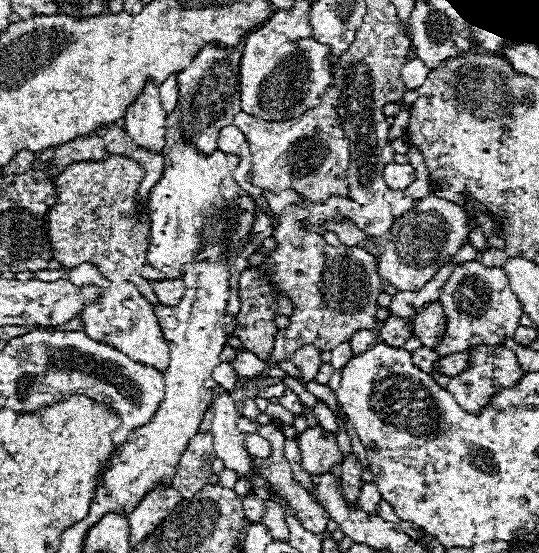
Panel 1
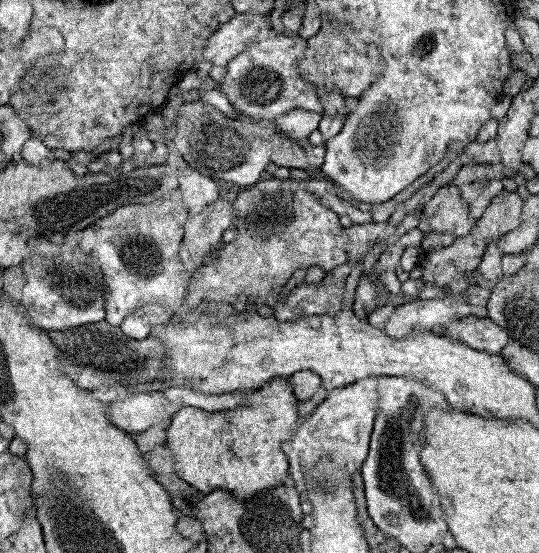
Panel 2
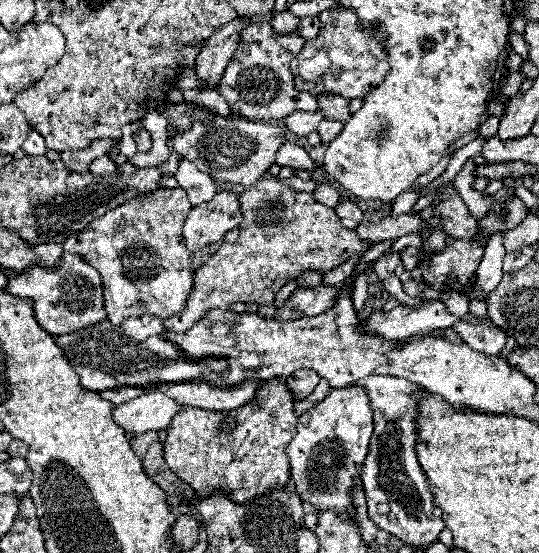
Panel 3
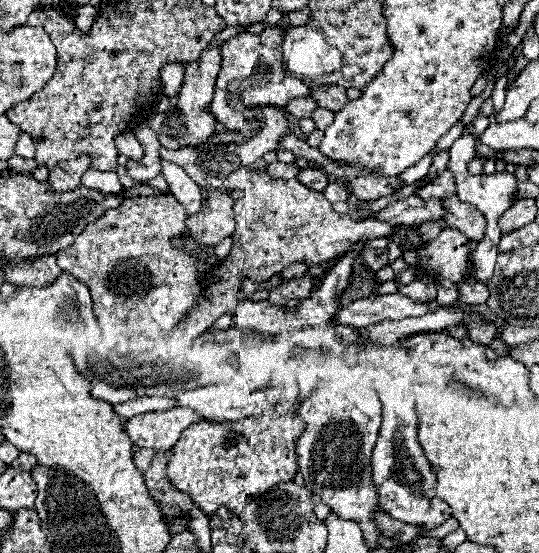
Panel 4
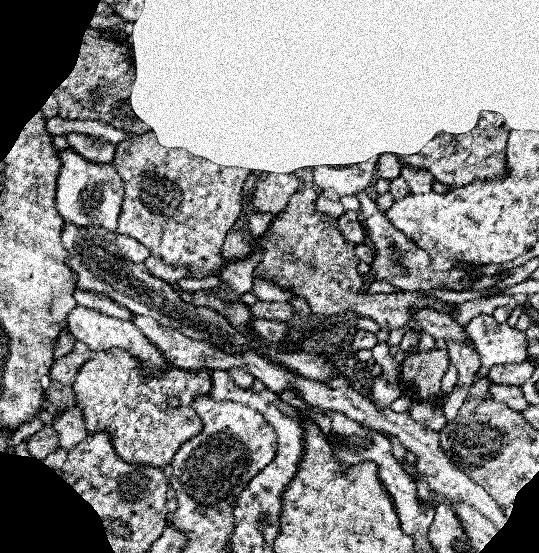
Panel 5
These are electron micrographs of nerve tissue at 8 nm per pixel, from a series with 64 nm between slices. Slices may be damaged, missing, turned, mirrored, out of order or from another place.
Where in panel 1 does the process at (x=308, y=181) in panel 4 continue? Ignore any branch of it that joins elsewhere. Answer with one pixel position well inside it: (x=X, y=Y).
(x=339, y=356)

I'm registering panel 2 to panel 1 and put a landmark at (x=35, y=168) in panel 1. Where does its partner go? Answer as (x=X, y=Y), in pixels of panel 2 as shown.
(x=195, y=513)

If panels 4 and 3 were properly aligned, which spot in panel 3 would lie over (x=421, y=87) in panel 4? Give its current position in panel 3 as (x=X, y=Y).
(x=427, y=100)

